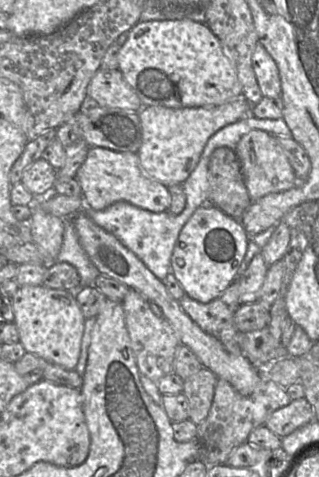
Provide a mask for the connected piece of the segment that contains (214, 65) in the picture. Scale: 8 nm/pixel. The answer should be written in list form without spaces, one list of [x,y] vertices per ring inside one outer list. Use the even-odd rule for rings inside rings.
[[[191,20],[139,21],[127,33],[118,52],[118,69],[136,92],[143,106],[196,108],[224,104],[242,94],[236,70],[219,39],[205,23]]]

